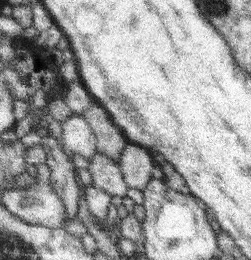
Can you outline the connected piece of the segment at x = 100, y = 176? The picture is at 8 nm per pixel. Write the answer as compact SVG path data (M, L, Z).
M98 152L89 172L92 174L93 185L113 196L127 198L131 186L126 181L121 165L113 157Z

